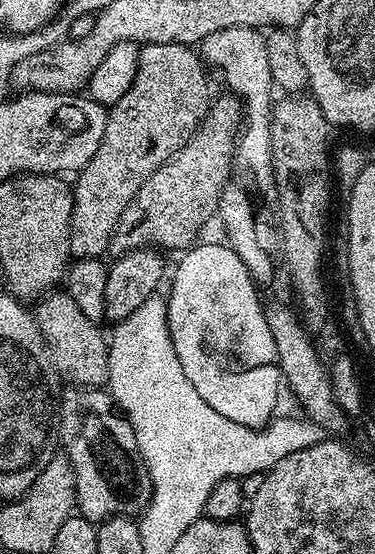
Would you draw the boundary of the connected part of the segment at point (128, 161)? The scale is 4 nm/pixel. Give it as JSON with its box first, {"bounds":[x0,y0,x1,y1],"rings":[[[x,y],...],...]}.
{"bounds":[71,43,212,258],"rings":[[[151,43],[139,50],[136,77],[120,101],[107,110],[100,147],[74,181],[71,258],[99,258],[109,250],[116,222],[140,186],[198,130],[212,101],[203,68],[201,56],[187,44]]]}

